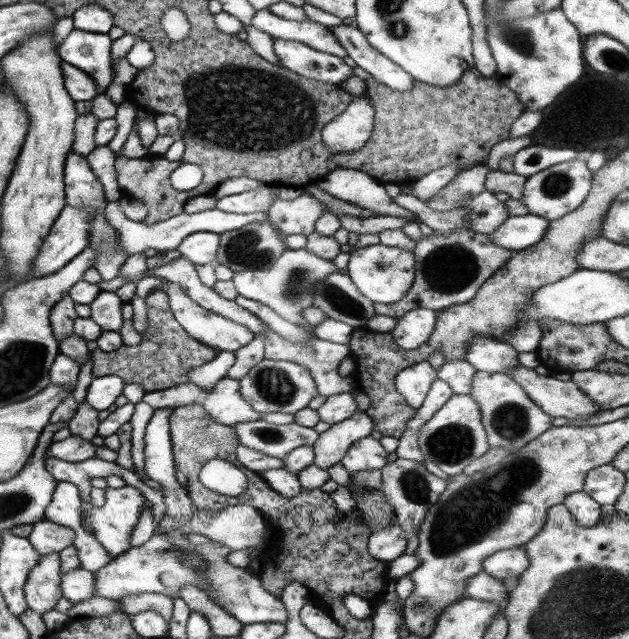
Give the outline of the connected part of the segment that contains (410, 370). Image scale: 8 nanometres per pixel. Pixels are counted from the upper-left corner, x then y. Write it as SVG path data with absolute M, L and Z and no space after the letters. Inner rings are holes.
M422 361L400 371L394 383L408 405L418 409L436 380L437 370L428 361Z

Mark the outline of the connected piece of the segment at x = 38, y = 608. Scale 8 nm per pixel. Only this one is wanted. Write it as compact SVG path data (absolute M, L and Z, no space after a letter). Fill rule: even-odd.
M59 553L41 555L40 562L32 568L25 585L25 600L29 609L38 612L41 616L48 610L54 610L61 592L61 570Z

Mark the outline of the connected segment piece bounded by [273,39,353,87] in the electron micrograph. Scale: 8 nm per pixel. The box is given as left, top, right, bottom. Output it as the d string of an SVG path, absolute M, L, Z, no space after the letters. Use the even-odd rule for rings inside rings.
M275 39L274 52L280 65L316 82L340 86L352 76L352 67L326 52L320 52L296 40Z

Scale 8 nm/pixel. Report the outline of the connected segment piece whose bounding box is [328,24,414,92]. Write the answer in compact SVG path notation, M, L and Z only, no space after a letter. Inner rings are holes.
M344 24L328 27L336 35L340 46L344 47L346 54L356 62L362 70L371 74L372 78L394 91L407 92L412 88L414 79L402 67L394 64L390 59L380 54L363 35L358 27Z

